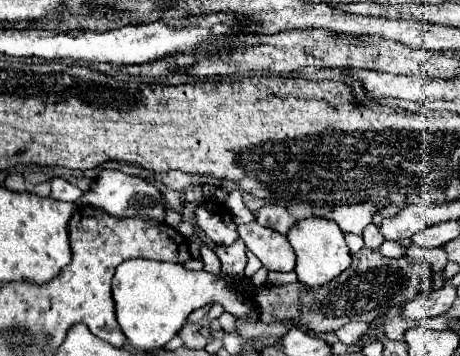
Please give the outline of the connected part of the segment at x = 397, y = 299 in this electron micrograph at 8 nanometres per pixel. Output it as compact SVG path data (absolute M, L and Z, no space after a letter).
M362 248L358 254L352 254L352 266L344 270L334 282L320 286L318 290L310 290L300 282L284 284L284 286L252 286L252 300L260 308L260 320L270 324L276 320L296 318L304 326L316 332L334 332L348 322L366 322L370 324L378 314L386 312L392 306L402 306L410 302L414 296L428 288L430 282L430 268L414 258L384 258L378 250Z

